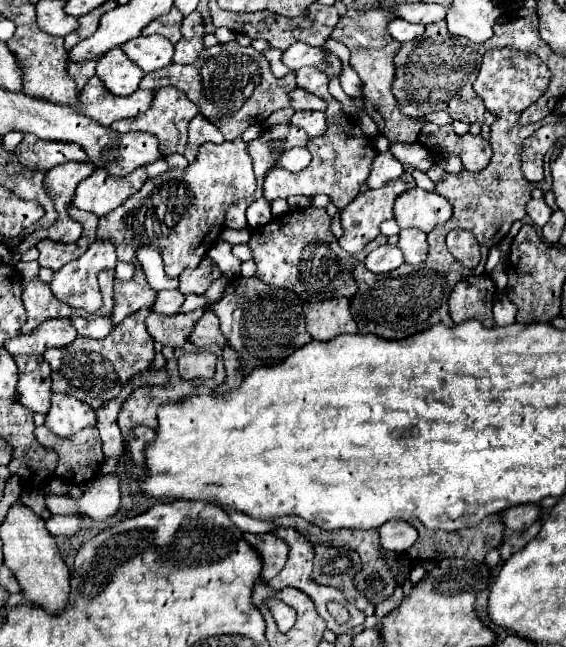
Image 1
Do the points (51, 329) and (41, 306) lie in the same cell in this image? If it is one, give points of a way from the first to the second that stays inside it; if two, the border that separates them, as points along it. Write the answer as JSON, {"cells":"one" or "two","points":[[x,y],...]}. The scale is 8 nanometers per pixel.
{"cells":"two","points":[[20,335],[31,334],[46,320],[71,317]]}

